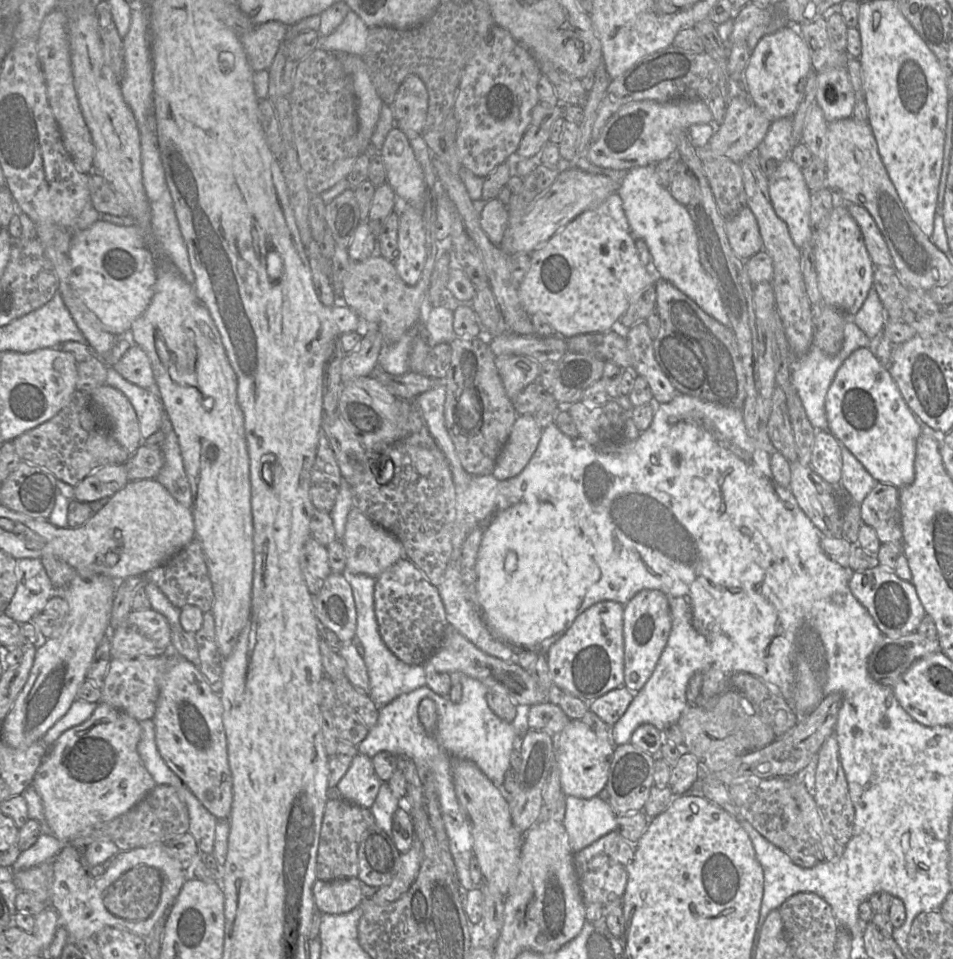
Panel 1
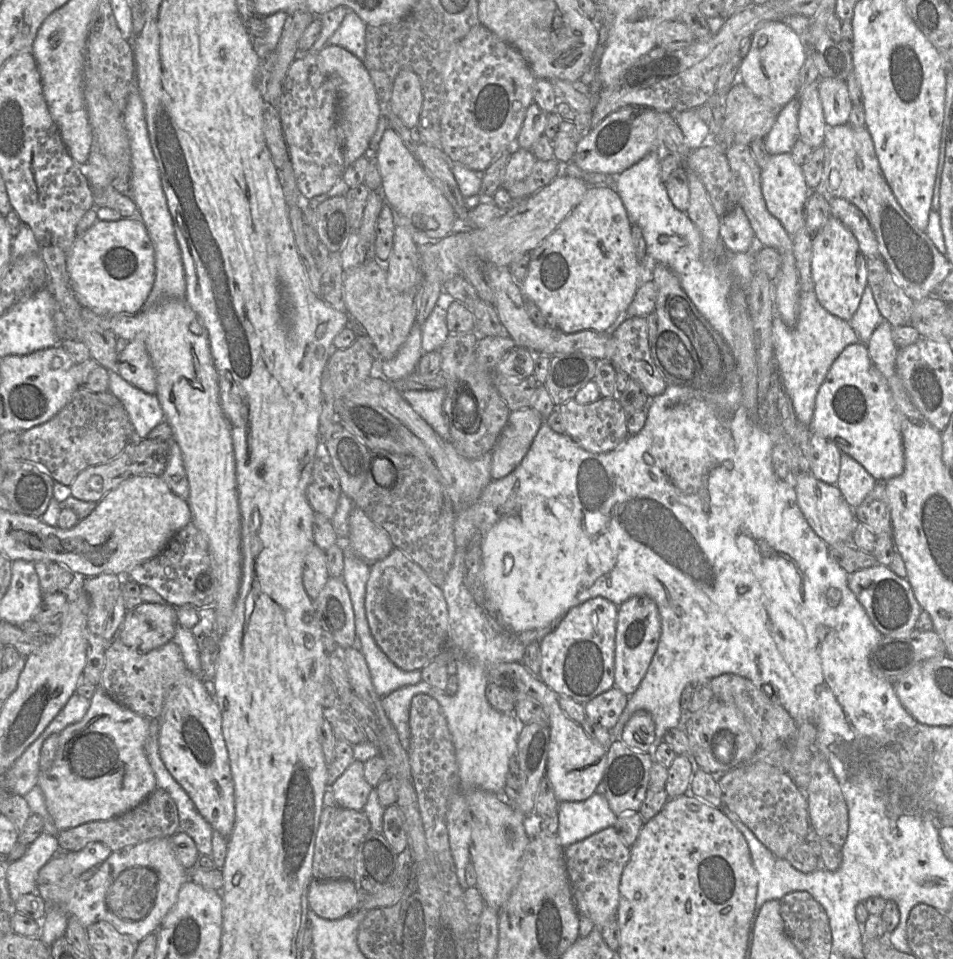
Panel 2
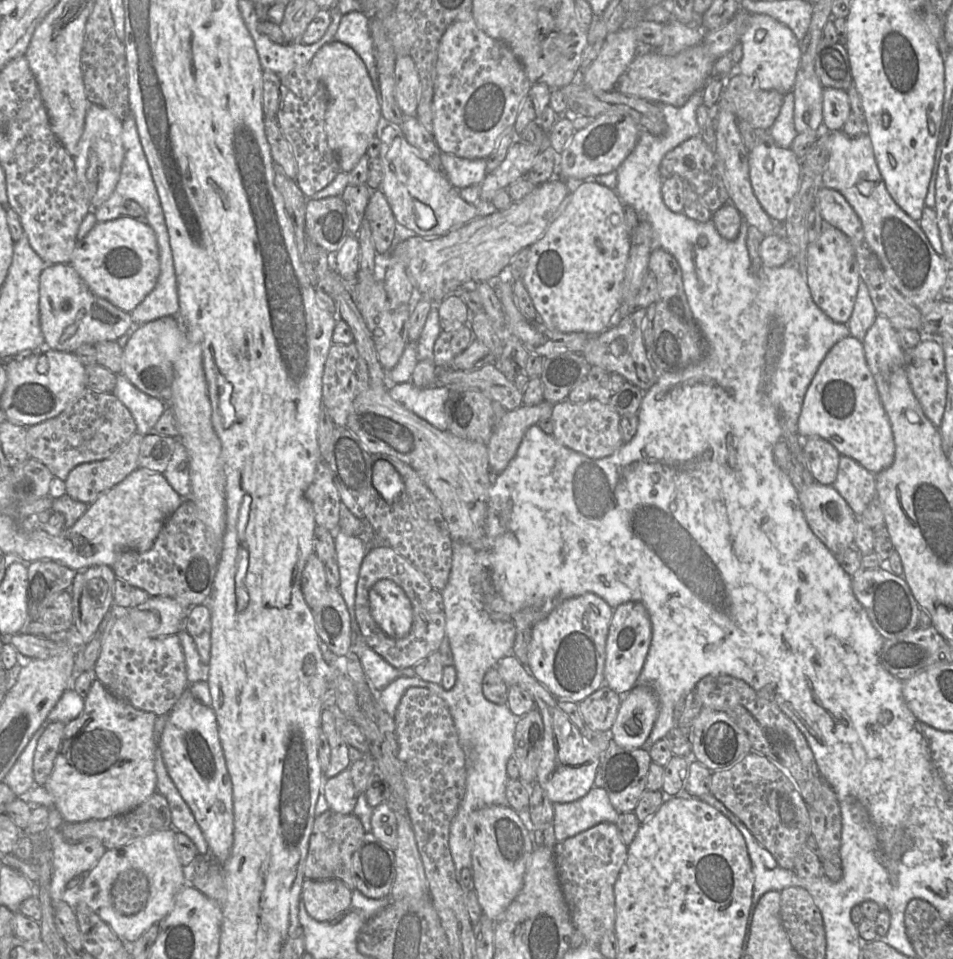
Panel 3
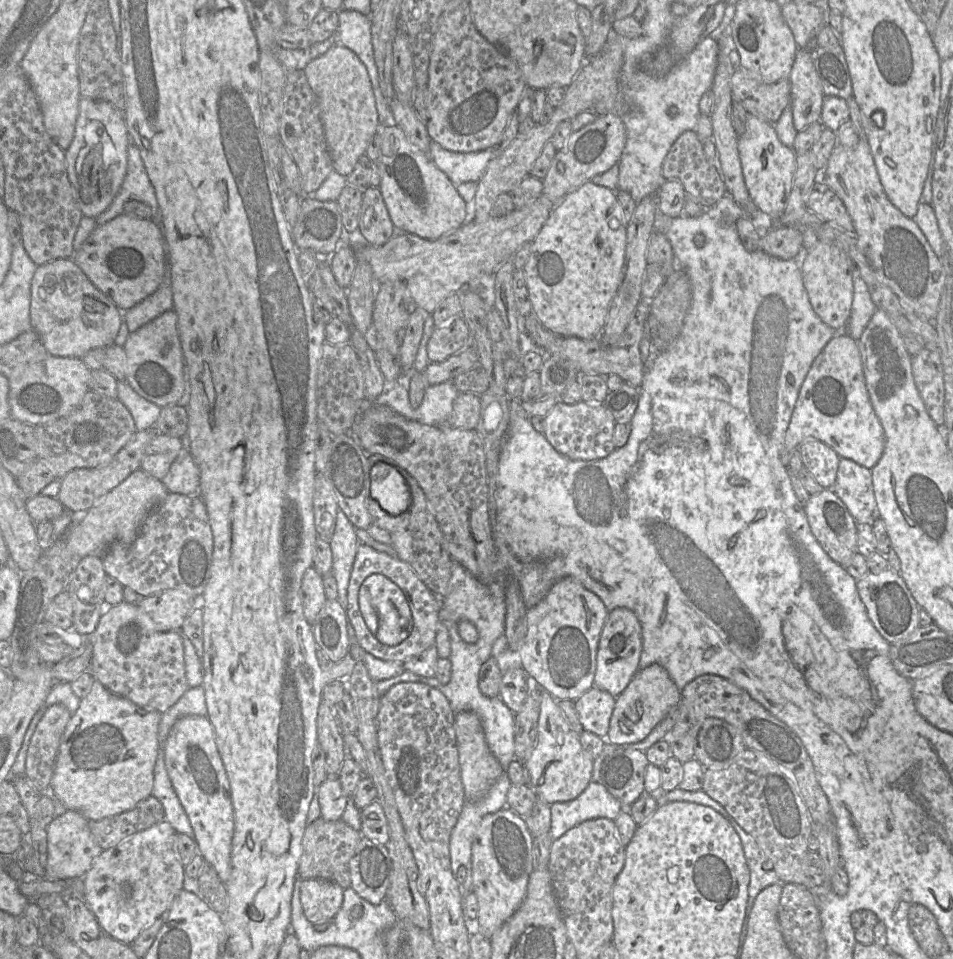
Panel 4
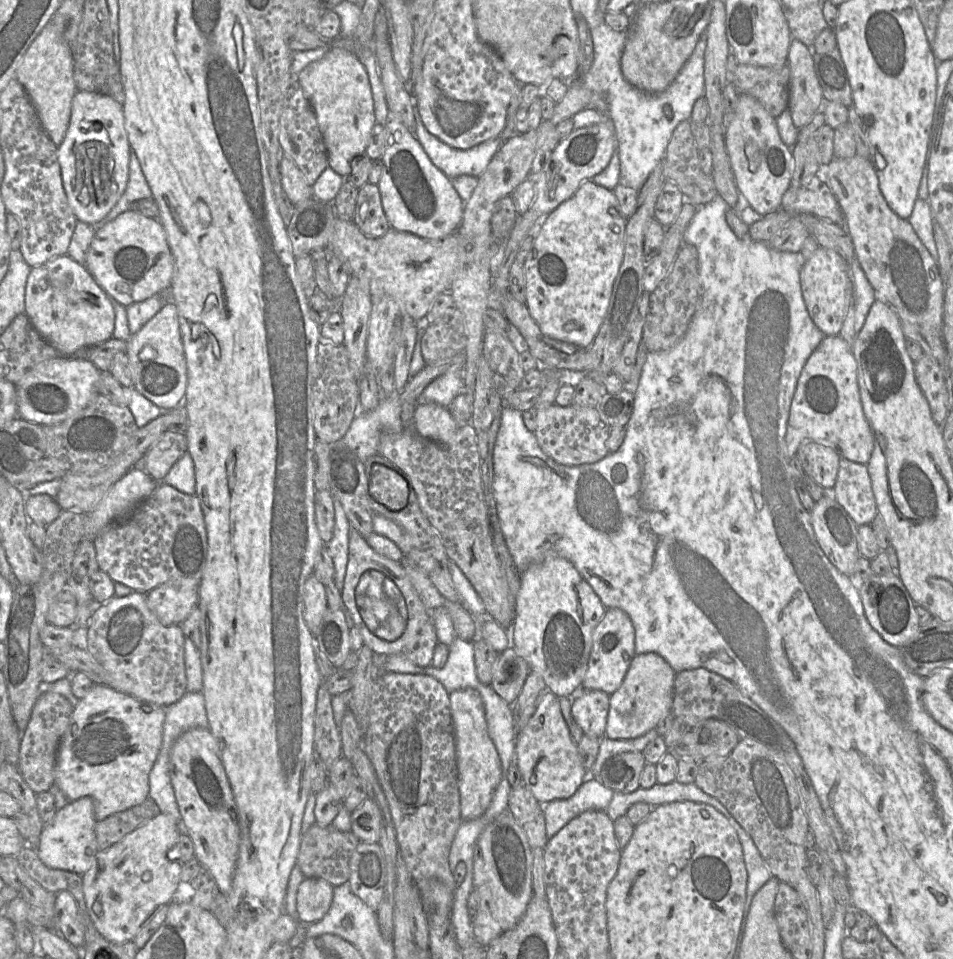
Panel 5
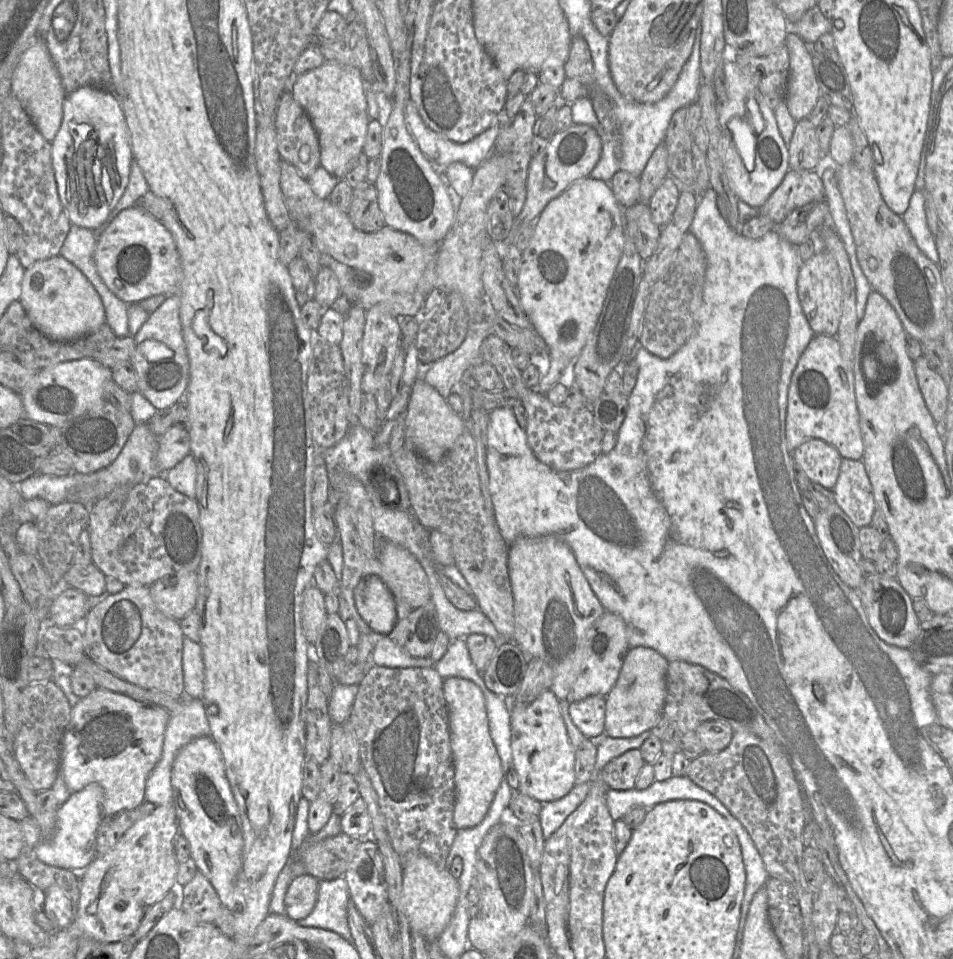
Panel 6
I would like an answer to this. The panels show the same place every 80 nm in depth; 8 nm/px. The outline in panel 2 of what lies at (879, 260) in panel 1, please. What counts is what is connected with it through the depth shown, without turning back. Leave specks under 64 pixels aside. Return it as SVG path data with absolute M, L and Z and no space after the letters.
M843 198L829 199L831 215L840 220L855 236L866 258L880 257L875 233L863 212Z

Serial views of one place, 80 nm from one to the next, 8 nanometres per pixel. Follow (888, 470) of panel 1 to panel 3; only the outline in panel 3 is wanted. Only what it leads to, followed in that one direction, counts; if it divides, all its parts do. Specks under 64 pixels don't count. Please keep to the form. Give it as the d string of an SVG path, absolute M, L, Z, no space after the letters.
M849 335L829 350L807 389L797 429L801 438L820 437L827 440L840 455L852 458L874 475L892 465L895 457L894 436L861 341Z

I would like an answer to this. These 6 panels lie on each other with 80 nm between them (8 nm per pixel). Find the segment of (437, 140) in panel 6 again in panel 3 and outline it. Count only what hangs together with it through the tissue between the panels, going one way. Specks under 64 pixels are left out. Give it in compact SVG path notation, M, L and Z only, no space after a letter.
M441 151L440 160L443 174L458 190L473 185L479 186L487 174L487 159L465 159Z

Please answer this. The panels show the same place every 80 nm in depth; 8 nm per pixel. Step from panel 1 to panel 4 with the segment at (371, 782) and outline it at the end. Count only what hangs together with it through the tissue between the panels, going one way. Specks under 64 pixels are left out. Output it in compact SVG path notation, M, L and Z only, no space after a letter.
M338 773L327 775L318 790L321 817L327 821L340 820L349 798L342 790Z

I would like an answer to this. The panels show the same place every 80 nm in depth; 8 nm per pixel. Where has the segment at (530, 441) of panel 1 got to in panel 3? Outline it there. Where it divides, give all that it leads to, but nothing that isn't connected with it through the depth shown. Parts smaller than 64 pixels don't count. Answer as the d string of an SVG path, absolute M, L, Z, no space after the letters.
M543 401L537 405L522 405L507 411L496 425L487 444L490 471L501 474L515 457L524 435L541 419L552 415L553 404Z

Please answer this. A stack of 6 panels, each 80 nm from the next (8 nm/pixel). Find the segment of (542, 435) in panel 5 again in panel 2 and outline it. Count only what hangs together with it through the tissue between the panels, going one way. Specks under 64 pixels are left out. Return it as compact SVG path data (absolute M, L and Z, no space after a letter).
M603 398L590 403L579 404L569 400L558 408L563 418L565 434L584 450L600 454L613 451L626 442L629 436L626 412L616 398Z

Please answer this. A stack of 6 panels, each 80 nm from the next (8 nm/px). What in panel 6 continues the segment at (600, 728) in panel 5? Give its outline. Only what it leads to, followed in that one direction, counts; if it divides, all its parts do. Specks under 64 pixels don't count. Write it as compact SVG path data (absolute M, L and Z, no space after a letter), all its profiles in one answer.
M589 696L580 701L570 702L569 715L582 735L591 741L605 735L606 700L604 696Z

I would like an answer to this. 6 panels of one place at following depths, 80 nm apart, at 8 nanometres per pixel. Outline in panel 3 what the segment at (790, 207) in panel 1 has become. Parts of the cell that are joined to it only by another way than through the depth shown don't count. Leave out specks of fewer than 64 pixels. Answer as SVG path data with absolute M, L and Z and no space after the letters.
M769 134L749 151L748 159L750 182L756 198L775 223L783 223L789 204L799 189L802 161L797 158L791 148L778 146Z

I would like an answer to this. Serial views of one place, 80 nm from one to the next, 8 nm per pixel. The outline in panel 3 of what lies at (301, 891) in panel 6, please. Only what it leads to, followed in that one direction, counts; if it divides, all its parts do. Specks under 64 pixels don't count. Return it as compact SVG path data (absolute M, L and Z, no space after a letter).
M306 879L301 899L308 914L319 922L331 921L349 909L352 890L339 879Z

